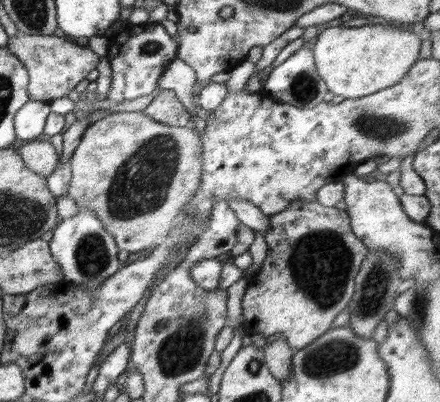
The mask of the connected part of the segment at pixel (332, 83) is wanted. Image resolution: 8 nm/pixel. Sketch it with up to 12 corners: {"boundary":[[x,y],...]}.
{"boundary":[[393,25],[331,27],[313,55],[345,99],[397,85],[424,37]]}

